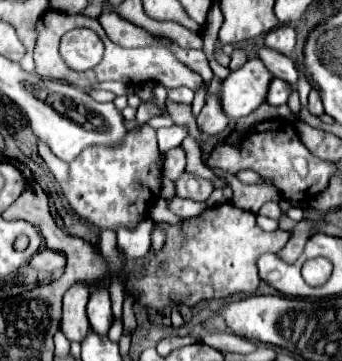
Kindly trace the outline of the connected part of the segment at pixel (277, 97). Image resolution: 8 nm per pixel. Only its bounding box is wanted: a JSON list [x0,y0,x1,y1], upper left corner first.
[267,79,289,105]

